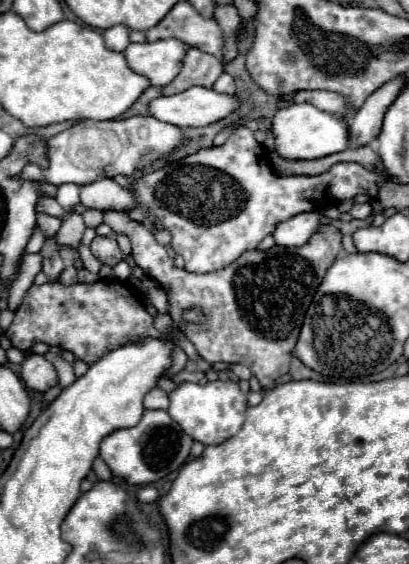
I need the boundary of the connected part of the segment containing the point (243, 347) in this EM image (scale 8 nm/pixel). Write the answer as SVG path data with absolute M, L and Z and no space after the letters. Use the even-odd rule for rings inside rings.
M126 211L104 213L104 223L110 225L114 233L130 237L136 265L164 287L168 295L168 313L192 341L198 355L208 363L244 363L260 381L262 389L270 389L278 377L288 373L306 309L328 267L338 253L342 253L342 233L334 225L320 225L310 243L302 247L288 249L274 245L268 251L246 251L228 267L200 275L176 267L166 247L154 239L152 231L132 221ZM186 309L200 309L204 321L186 323L182 317Z

